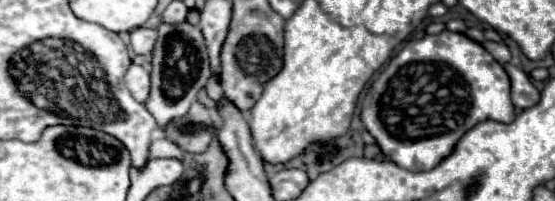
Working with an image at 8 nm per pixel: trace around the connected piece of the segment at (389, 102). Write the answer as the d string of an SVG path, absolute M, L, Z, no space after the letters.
M441 31L437 35L425 35L423 39L409 41L371 83L363 105L361 121L375 137L383 155L407 171L429 171L447 159L461 135L481 121L493 119L499 123L511 123L515 119L515 107L509 97L511 81L505 69L485 51L477 41L463 33Z

